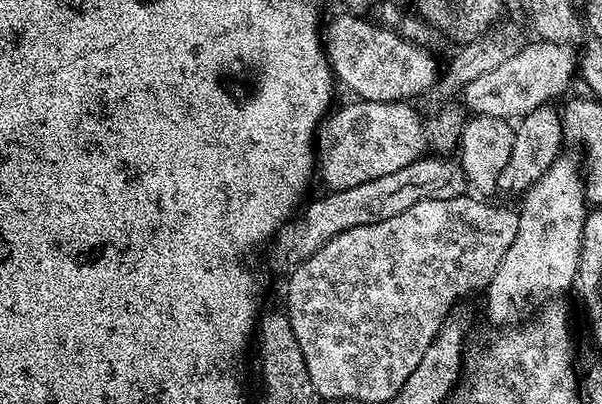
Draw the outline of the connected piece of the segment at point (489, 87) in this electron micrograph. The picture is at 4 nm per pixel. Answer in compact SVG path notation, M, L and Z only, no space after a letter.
M534 39L528 41L524 47L508 58L504 63L495 69L482 74L468 86L462 89L461 98L464 104L471 110L474 115L485 114L492 118L504 118L506 120L519 120L523 115L534 111L535 108L550 103L553 99L567 90L567 81L573 74L576 75L579 64L579 54L572 43L567 45L559 44L557 41L543 41Z

